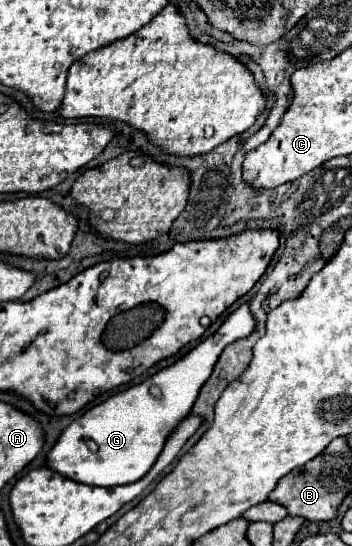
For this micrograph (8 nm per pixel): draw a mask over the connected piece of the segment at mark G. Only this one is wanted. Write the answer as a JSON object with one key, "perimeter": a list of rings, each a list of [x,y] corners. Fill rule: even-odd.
{"perimeter":[[[242,304],[224,320],[214,336],[194,346],[182,360],[160,370],[152,378],[146,378],[142,384],[110,396],[102,404],[76,418],[46,454],[46,468],[52,468],[60,476],[74,482],[106,488],[140,480],[156,462],[156,456],[162,452],[168,434],[182,418],[190,414],[194,400],[202,384],[210,378],[222,350],[234,340],[250,336],[254,326],[256,322],[248,304]],[[150,386],[158,386],[162,390],[162,400],[150,396]]]}

